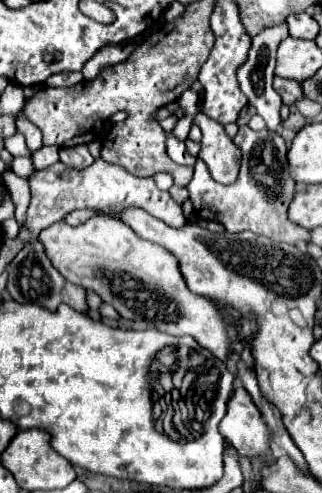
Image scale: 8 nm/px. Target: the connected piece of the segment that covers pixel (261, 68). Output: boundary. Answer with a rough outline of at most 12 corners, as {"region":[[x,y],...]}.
{"region":[[288,25],[252,39],[238,69],[242,93],[268,131],[278,131],[282,99],[272,87],[276,49]]}

